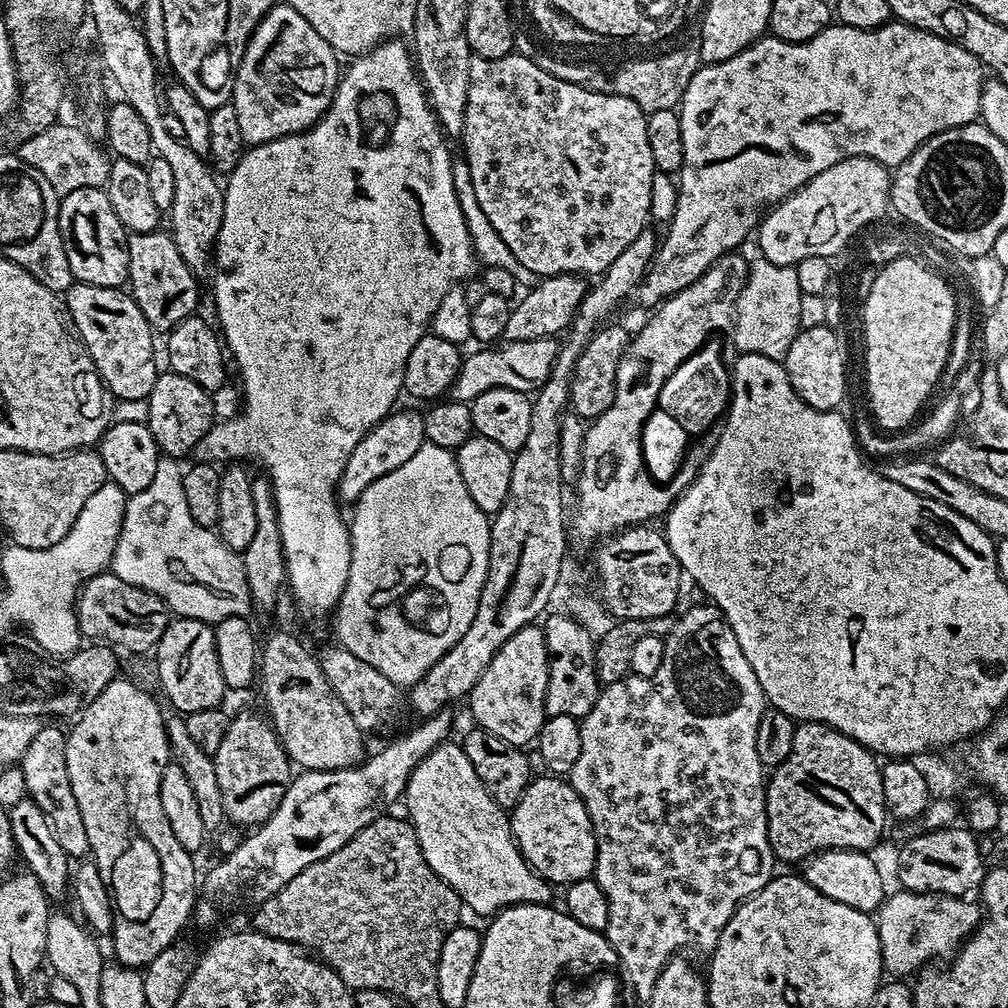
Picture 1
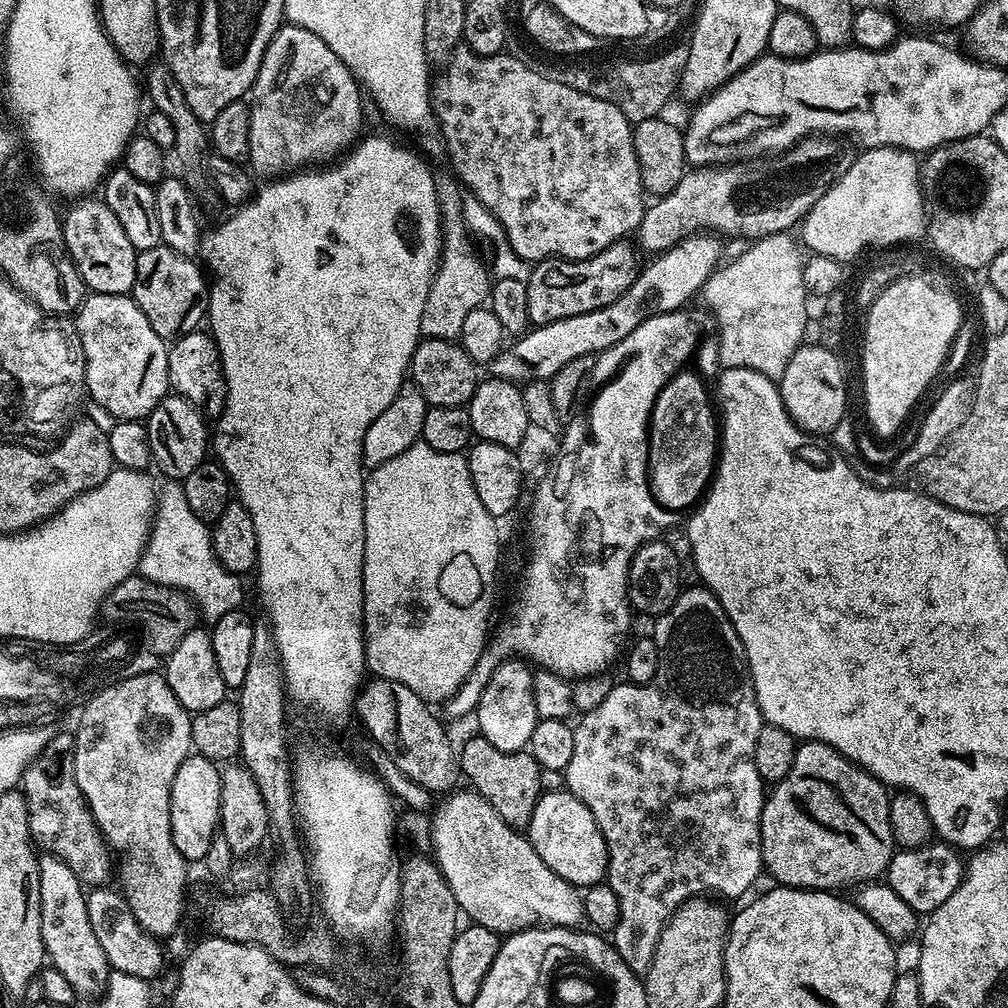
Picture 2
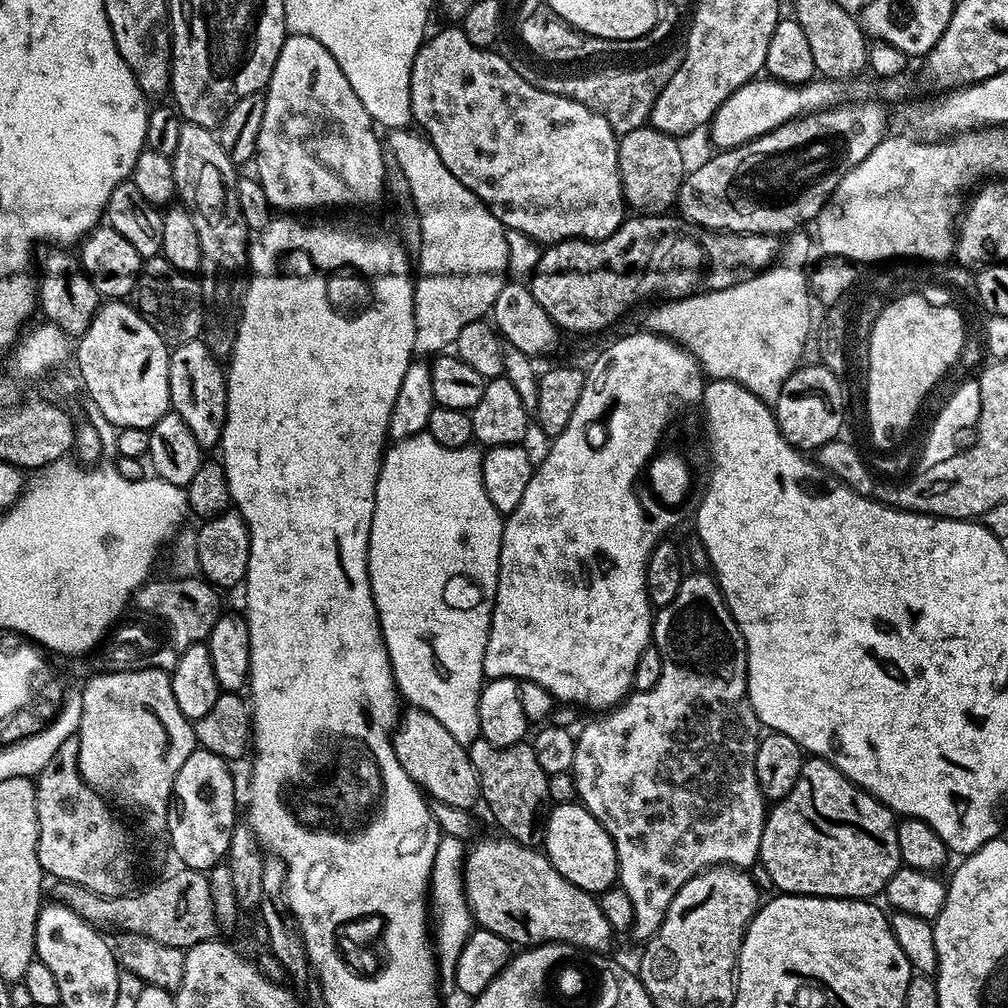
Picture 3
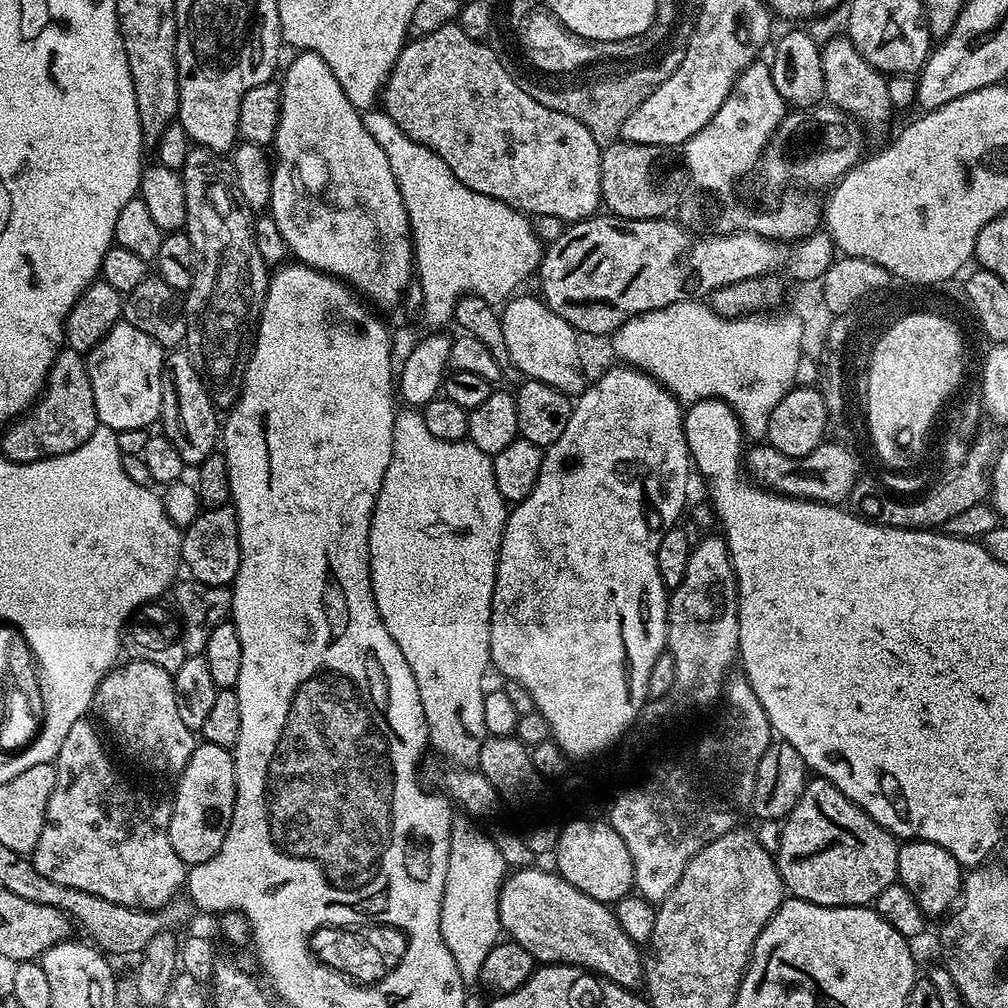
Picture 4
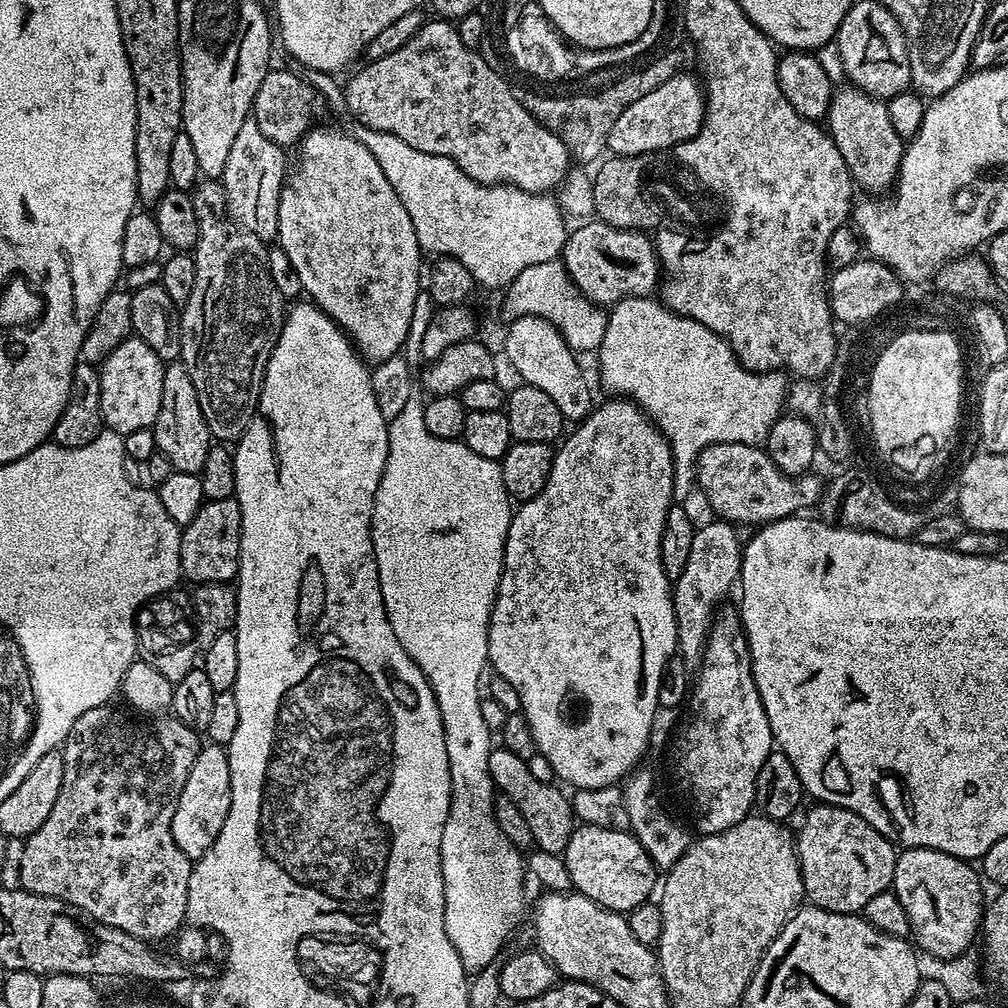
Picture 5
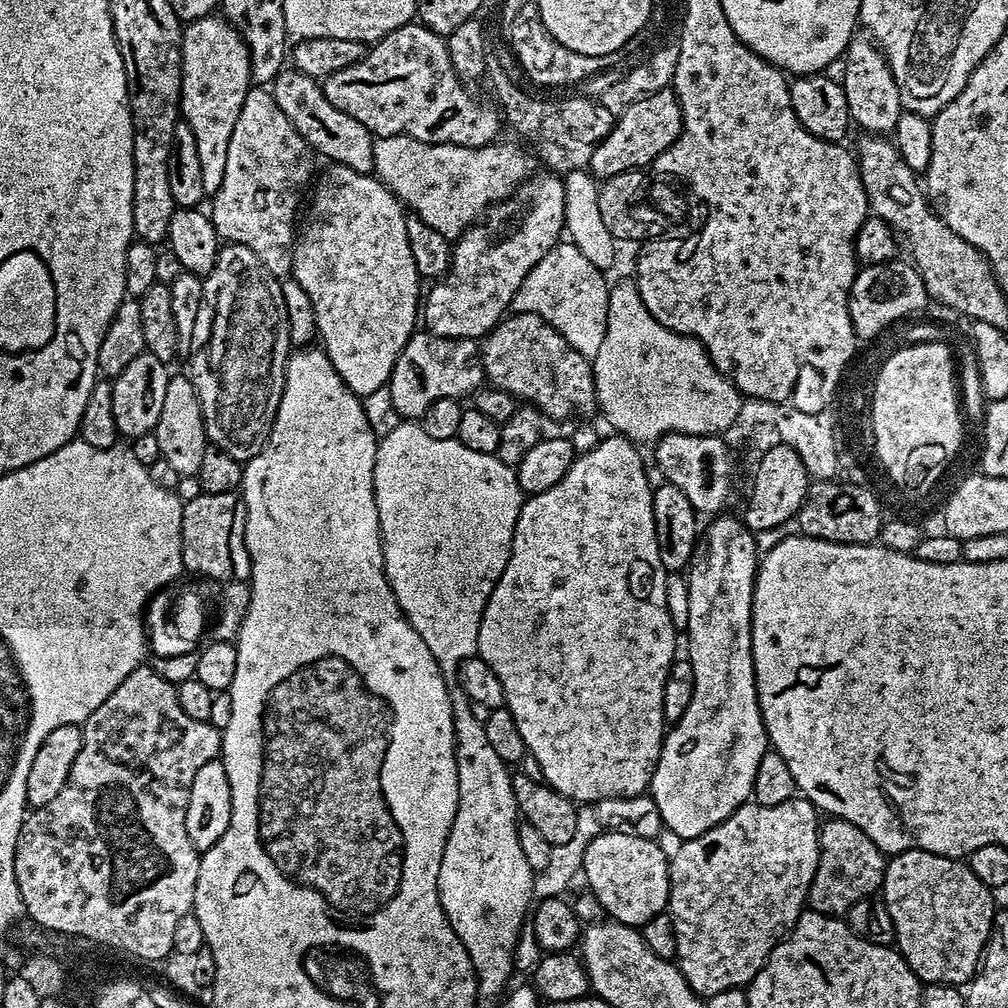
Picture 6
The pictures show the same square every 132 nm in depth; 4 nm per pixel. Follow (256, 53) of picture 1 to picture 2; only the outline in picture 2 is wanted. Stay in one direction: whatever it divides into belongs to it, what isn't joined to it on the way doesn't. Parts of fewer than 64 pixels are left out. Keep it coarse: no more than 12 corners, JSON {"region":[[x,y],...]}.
{"region":[[297,24],[252,84],[251,171],[272,178],[357,139],[356,77]]}

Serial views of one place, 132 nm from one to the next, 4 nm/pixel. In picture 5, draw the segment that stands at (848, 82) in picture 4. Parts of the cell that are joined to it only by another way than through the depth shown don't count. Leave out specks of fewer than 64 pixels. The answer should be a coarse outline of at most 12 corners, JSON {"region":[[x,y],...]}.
{"region":[[837,87],[826,131],[855,187],[884,194],[906,141],[887,103]]}

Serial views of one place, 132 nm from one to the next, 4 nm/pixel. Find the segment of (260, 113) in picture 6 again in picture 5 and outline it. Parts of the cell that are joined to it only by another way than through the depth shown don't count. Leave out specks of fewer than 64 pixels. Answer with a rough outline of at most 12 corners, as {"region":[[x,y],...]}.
{"region":[[242,122],[222,177],[228,216],[277,239],[285,149]]}

